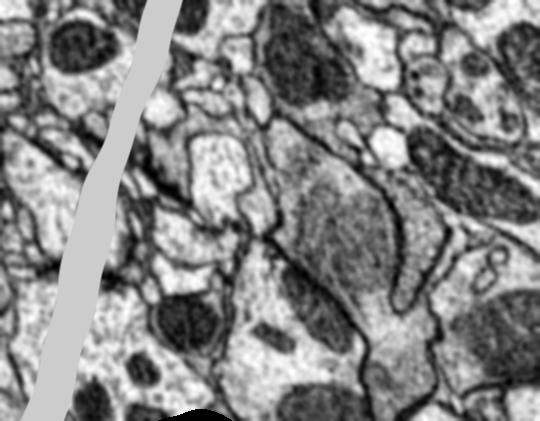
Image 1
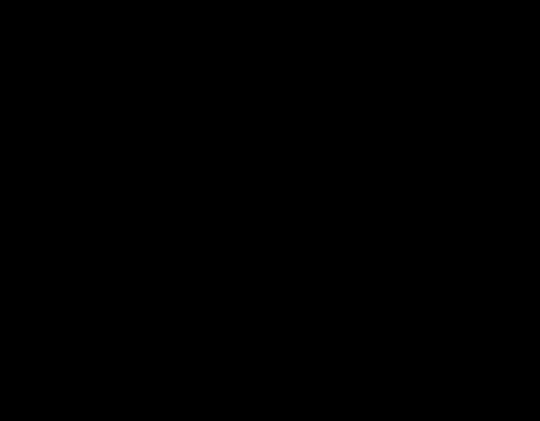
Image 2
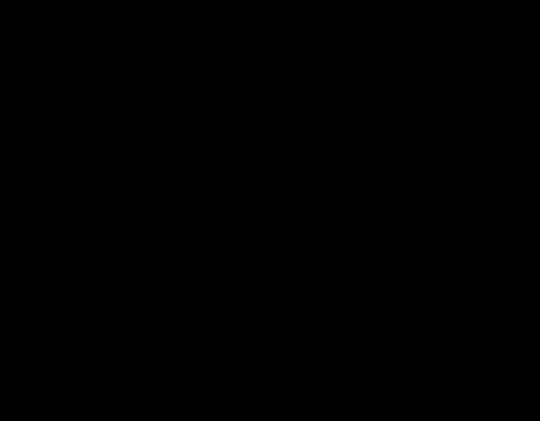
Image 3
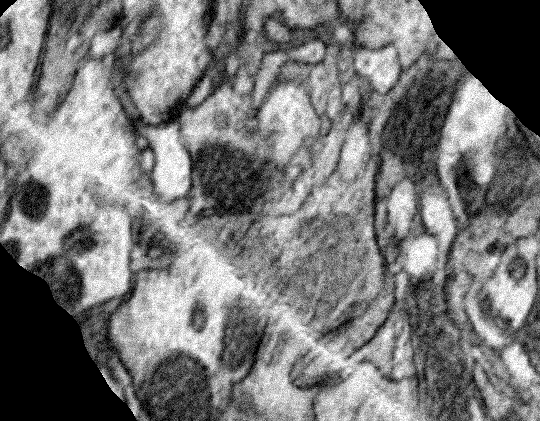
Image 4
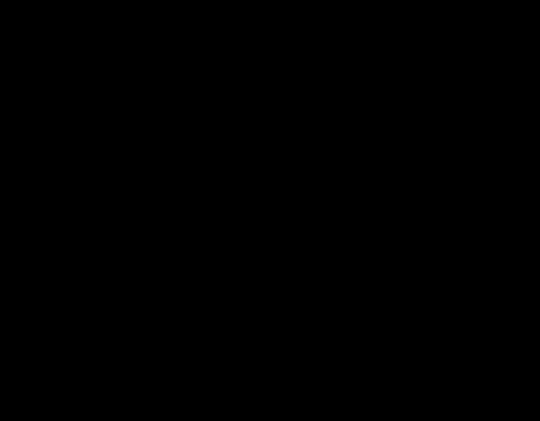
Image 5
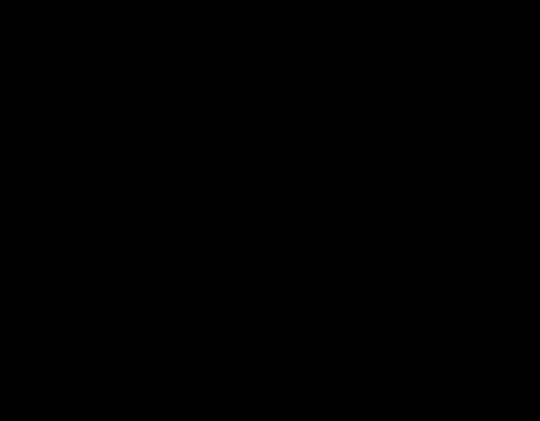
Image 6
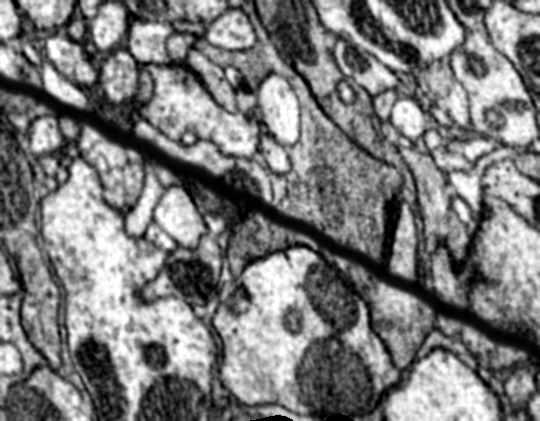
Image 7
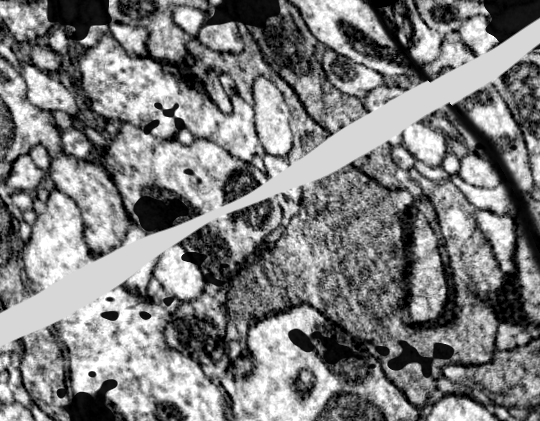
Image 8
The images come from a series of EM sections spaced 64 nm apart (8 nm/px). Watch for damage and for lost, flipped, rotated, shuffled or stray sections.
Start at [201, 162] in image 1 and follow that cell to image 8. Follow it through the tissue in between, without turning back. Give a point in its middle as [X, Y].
[122, 88]

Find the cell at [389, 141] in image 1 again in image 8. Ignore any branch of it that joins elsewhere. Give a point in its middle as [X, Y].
[427, 144]

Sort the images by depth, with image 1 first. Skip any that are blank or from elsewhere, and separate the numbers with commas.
1, 4, 7, 8

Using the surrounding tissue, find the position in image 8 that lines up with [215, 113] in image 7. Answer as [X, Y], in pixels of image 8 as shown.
[210, 119]

